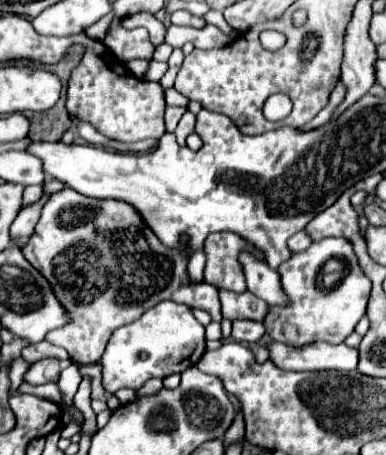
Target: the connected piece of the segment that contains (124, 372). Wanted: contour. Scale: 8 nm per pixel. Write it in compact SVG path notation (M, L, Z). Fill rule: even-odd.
M160 301L138 321L112 333L102 357L102 385L108 393L116 393L122 387L140 389L152 377L164 379L174 373L184 373L198 363L204 351L204 325L196 321L192 309L176 301Z

